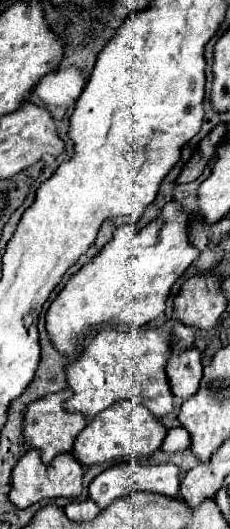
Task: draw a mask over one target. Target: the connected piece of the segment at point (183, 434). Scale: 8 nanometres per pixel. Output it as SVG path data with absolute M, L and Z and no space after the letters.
M175 427L167 431L167 437L161 445L161 451L175 453L175 451L185 451L189 449L189 433L183 427Z

